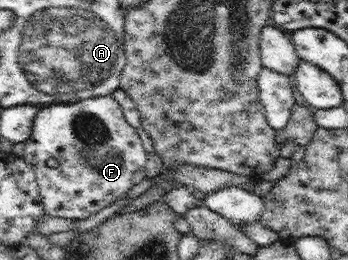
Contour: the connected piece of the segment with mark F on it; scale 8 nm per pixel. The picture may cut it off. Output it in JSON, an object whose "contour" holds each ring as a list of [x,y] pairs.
{"contour":[[[112,96],[40,108],[21,157],[31,166],[48,215],[80,220],[101,211],[139,185],[145,177],[147,151]]]}

